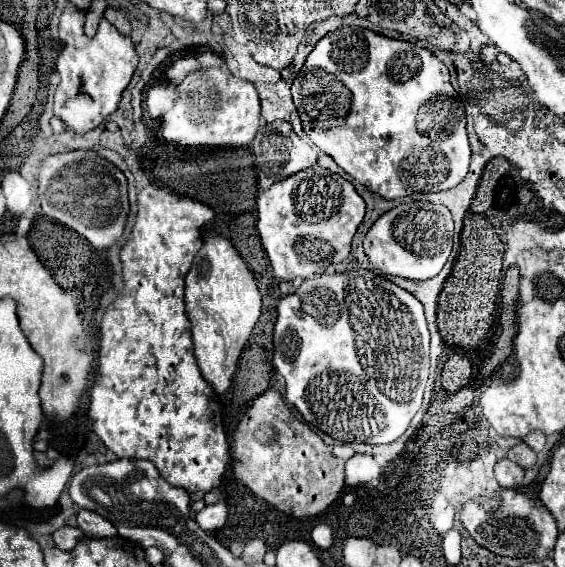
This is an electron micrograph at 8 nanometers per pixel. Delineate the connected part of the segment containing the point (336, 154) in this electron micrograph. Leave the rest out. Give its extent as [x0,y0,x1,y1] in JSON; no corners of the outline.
[292,25,470,199]

